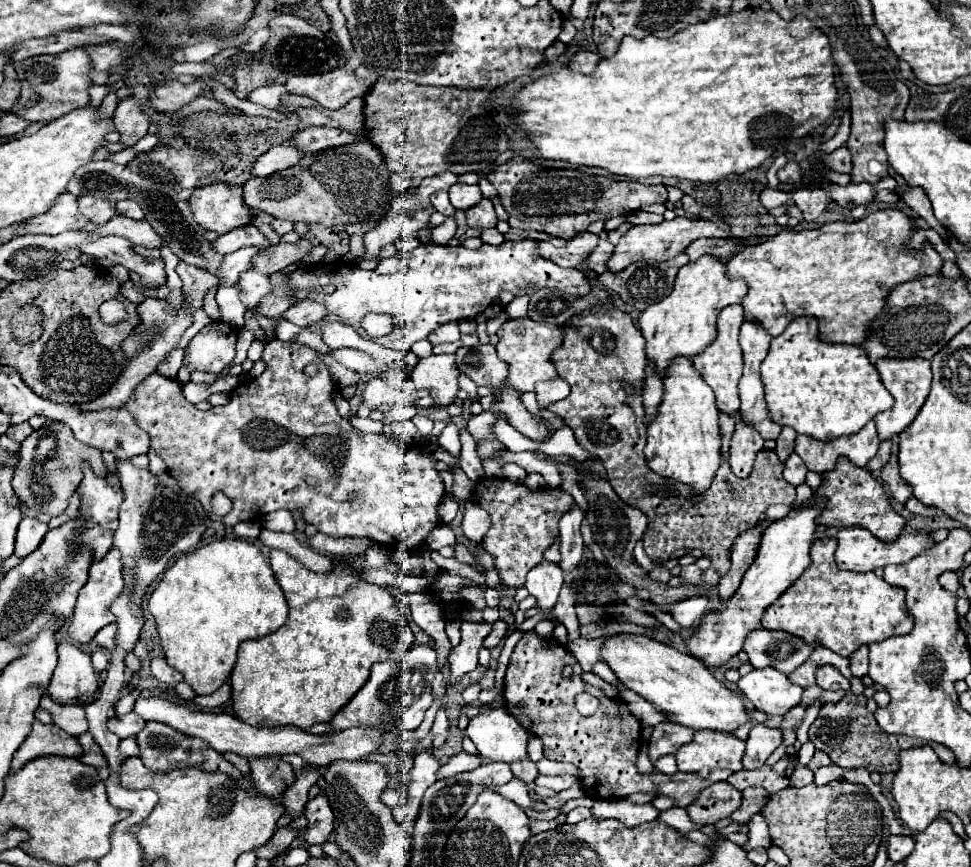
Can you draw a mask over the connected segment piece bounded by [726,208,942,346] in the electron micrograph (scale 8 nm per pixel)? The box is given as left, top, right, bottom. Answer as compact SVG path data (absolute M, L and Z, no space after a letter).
M898 208L876 210L860 222L824 224L818 230L782 230L778 236L768 238L756 246L746 246L738 254L734 254L726 264L726 274L732 280L746 280L748 294L740 302L740 306L744 308L744 320L760 324L772 338L782 334L790 320L798 316L812 316L820 324L822 342L860 346L864 336L868 336L868 322L882 312L892 286L920 276L940 274L942 258L932 246L926 246L924 250L910 250L902 246L912 232L912 220Z

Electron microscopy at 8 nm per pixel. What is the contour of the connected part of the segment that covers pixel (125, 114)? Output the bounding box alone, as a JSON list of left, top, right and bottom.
[112,98,150,148]

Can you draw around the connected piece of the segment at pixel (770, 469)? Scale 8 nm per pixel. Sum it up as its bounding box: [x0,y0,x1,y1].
[550,312,796,576]

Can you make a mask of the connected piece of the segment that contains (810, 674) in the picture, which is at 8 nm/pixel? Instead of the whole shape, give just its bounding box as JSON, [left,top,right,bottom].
[788,660,822,688]

